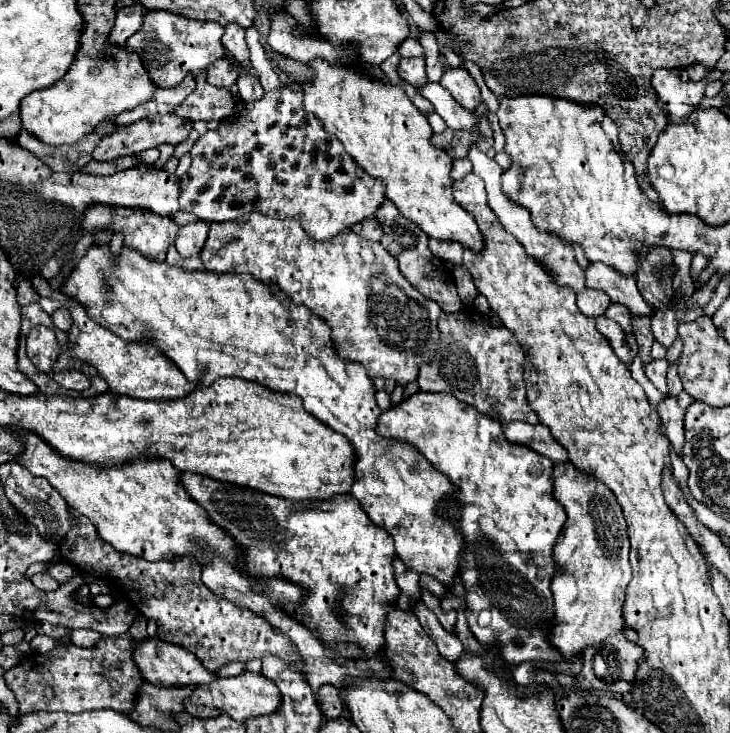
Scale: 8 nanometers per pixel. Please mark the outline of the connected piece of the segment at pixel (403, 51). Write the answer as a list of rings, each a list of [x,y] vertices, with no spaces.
[[[405,38],[405,40],[399,44],[397,52],[399,52],[401,56],[423,56],[423,46],[421,46],[415,38]]]

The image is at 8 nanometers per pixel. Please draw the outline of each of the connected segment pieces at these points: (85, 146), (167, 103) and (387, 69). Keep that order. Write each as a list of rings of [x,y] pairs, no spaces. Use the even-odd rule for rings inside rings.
[[[101,124],[99,132],[83,136],[75,146],[49,146],[35,136],[31,136],[27,130],[19,130],[15,136],[17,144],[29,152],[33,152],[39,160],[43,160],[53,172],[71,172],[71,170],[81,170],[91,162],[91,152],[97,146],[97,142],[113,132],[113,124]]]
[[[187,76],[179,86],[169,88],[169,90],[157,88],[155,94],[153,94],[153,98],[147,102],[149,112],[151,112],[149,116],[169,114],[169,112],[175,110],[193,90],[195,90],[195,78],[193,78],[193,76]]]
[[[395,52],[393,56],[389,56],[389,58],[381,64],[381,70],[383,70],[393,82],[397,82],[397,84],[405,90],[405,86],[409,86],[409,84],[405,84],[405,82],[399,78],[399,74],[397,74],[397,62],[399,62],[399,60],[401,60],[401,56]]]

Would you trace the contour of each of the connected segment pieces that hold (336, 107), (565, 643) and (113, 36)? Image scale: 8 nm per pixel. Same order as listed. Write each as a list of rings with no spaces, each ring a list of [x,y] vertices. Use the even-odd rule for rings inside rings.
[[[343,46],[341,64],[331,66],[325,60],[309,64],[315,70],[315,80],[303,86],[305,112],[317,116],[325,130],[339,138],[357,166],[369,176],[383,180],[385,198],[395,202],[399,212],[429,238],[459,242],[477,254],[483,252],[483,234],[473,216],[453,198],[453,180],[449,176],[453,158],[443,148],[431,144],[433,130],[427,118],[399,86],[371,80],[349,66],[355,62],[359,62],[355,48]]]
[[[567,462],[555,464],[553,486],[559,504],[565,506],[567,522],[553,548],[553,560],[559,572],[555,572],[551,580],[555,626],[549,634],[549,642],[565,660],[573,662],[585,648],[595,646],[625,628],[625,588],[631,582],[629,536],[619,502],[609,488],[599,484],[599,480],[583,476],[583,472]]]
[[[125,6],[125,8],[121,8],[117,12],[113,28],[111,28],[109,36],[107,36],[109,44],[123,48],[127,38],[133,36],[141,28],[141,24],[143,24],[143,10],[141,10],[141,6]]]

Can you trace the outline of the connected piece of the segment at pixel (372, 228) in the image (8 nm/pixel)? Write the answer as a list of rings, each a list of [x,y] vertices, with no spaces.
[[[367,218],[367,220],[361,220],[361,222],[357,222],[353,228],[351,228],[355,234],[359,234],[359,236],[365,236],[367,240],[379,240],[381,236],[383,236],[383,228],[381,228],[381,224],[379,224],[379,220],[375,220],[375,218]]]

